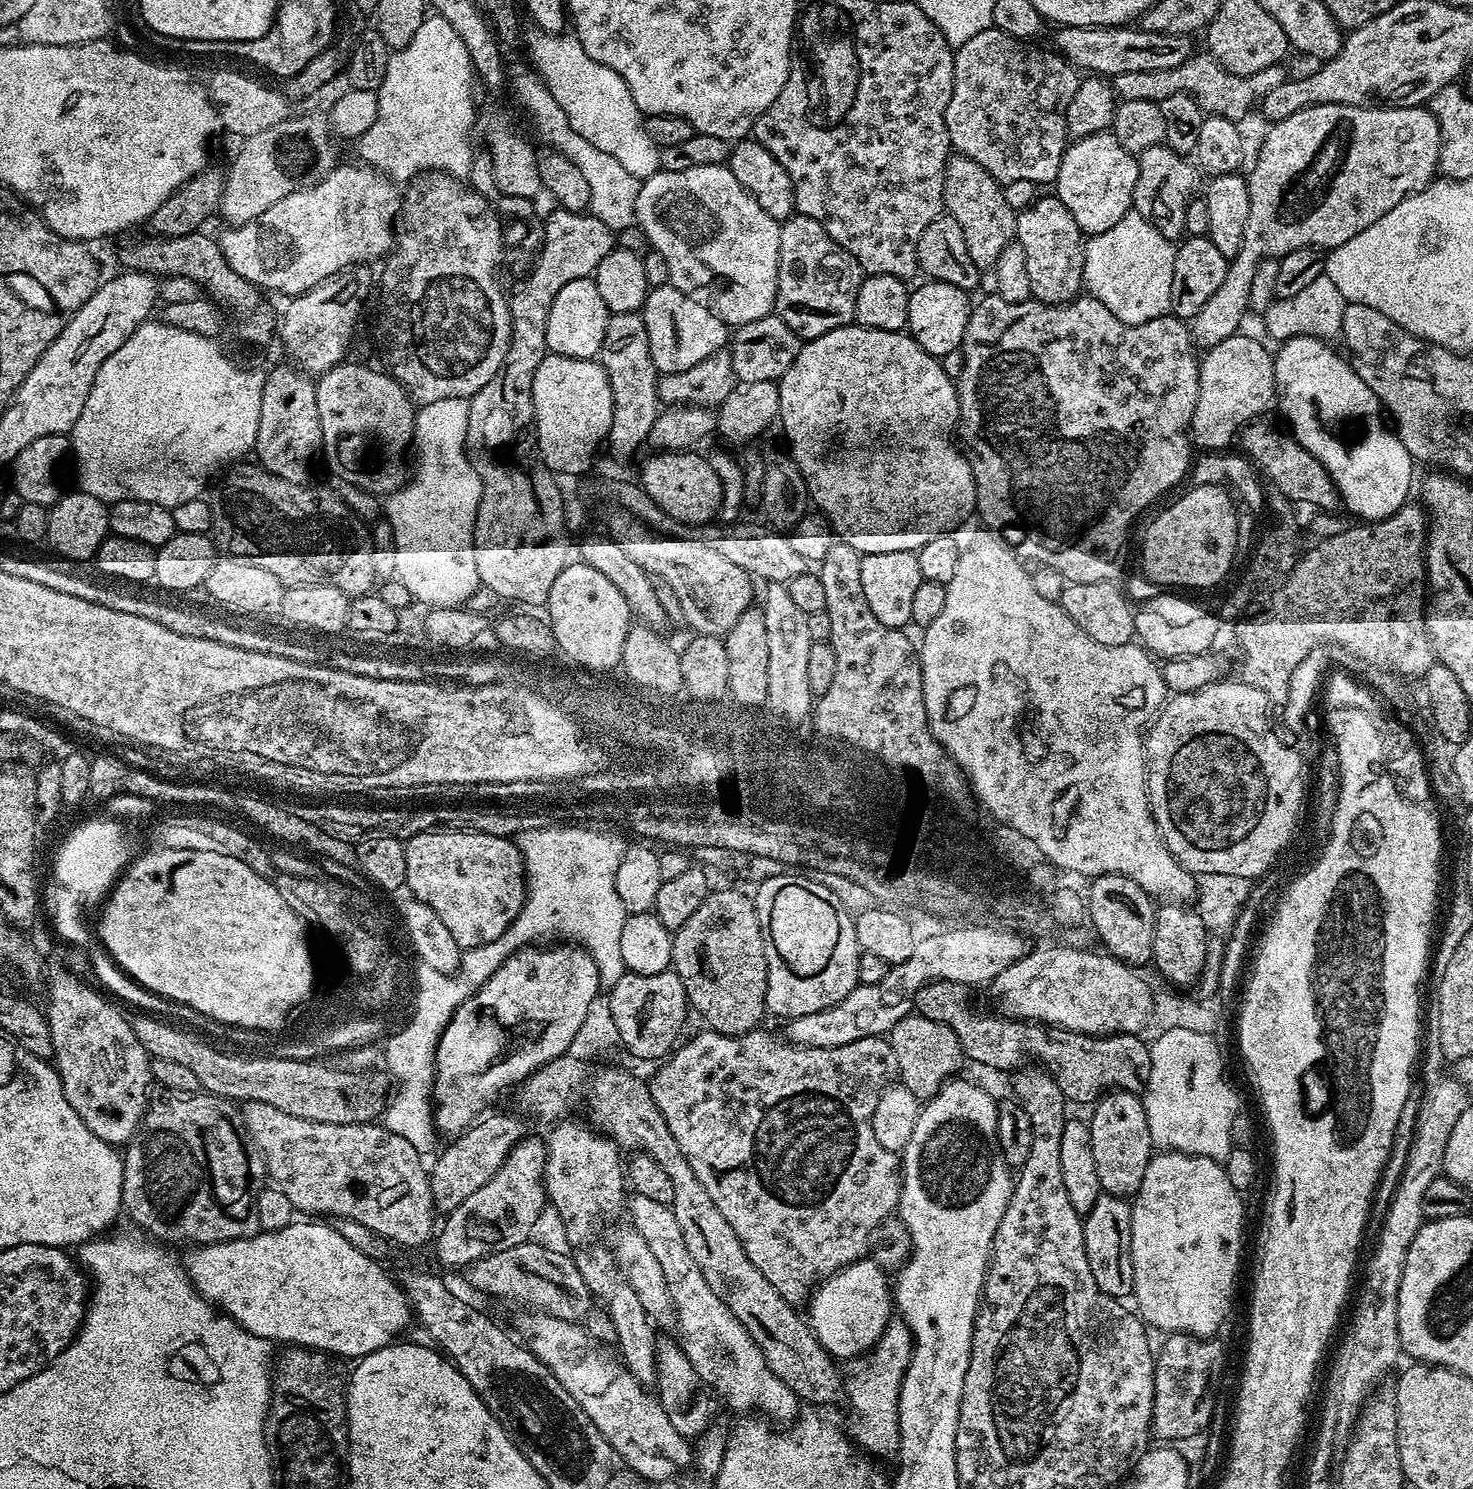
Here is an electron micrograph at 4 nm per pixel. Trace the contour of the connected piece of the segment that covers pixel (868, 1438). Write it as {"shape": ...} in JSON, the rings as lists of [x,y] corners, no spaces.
{"shape":[[[892,1318],[889,1319],[888,1327],[885,1328],[884,1333],[880,1335],[880,1341],[876,1343],[876,1347],[871,1349],[855,1365],[857,1368],[849,1376],[847,1373],[846,1396],[852,1399],[852,1408],[856,1411],[857,1416],[857,1420],[852,1424],[850,1436],[865,1453],[873,1458],[883,1458],[882,1456],[895,1457],[900,1451],[900,1411],[898,1410],[898,1402],[900,1401],[900,1387],[904,1381],[904,1372],[908,1369],[911,1357],[912,1335],[910,1330],[904,1325],[903,1320]]]}

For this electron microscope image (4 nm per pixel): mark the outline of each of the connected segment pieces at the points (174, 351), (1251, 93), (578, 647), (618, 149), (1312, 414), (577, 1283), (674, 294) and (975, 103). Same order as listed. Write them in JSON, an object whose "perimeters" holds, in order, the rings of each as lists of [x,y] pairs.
{"perimeters":[[[[145,322],[102,362],[98,374],[94,378],[94,386],[90,386],[90,394],[86,398],[86,406],[82,406],[82,414],[78,414],[78,422],[70,433],[70,452],[76,456],[76,472],[80,475],[79,491],[90,494],[94,498],[105,502],[117,500],[145,500],[160,504],[164,508],[172,509],[187,500],[195,500],[201,495],[204,483],[212,476],[212,471],[219,464],[227,460],[239,461],[253,451],[256,447],[258,434],[258,418],[262,410],[262,390],[264,389],[265,373],[255,372],[252,368],[239,368],[222,349],[216,345],[217,341],[211,336],[194,334],[190,330],[179,329],[163,322]]],[[[1194,54],[1182,66],[1170,66],[1170,70],[1133,70],[1130,74],[1118,74],[1111,77],[1113,92],[1120,100],[1154,100],[1170,98],[1170,94],[1190,94],[1203,108],[1205,113],[1224,116],[1227,120],[1243,121],[1243,116],[1251,108],[1255,109],[1274,86],[1278,86],[1286,78],[1286,72],[1280,64],[1266,66],[1266,70],[1258,70],[1254,74],[1234,74],[1226,70],[1210,54]]],[[[570,562],[562,574],[554,578],[546,605],[546,619],[552,626],[557,649],[561,653],[564,651],[571,663],[601,674],[607,673],[607,668],[615,669],[619,665],[630,627],[630,613],[622,590],[618,590],[606,574],[594,570],[594,566]]],[[[532,30],[528,36],[528,56],[550,94],[554,94],[558,106],[562,106],[572,129],[582,134],[590,146],[598,146],[598,150],[612,155],[641,182],[661,171],[660,149],[650,142],[650,134],[646,134],[644,125],[645,115],[638,110],[634,98],[630,98],[626,82],[610,70],[610,66],[594,62],[578,37]]],[[[1296,336],[1283,341],[1277,347],[1280,349],[1275,349],[1278,408],[1280,404],[1288,419],[1287,427],[1291,435],[1310,450],[1330,474],[1343,507],[1348,507],[1354,515],[1360,516],[1356,518],[1364,522],[1384,520],[1387,516],[1393,516],[1403,504],[1409,503],[1408,491],[1412,488],[1414,461],[1399,435],[1384,425],[1385,413],[1374,390],[1362,382],[1351,363],[1343,355],[1340,357],[1332,347],[1329,341],[1319,340],[1318,337]]],[[[525,1242],[510,1246],[510,1250],[498,1250],[480,1260],[473,1261],[463,1269],[464,1280],[480,1292],[502,1296],[506,1300],[517,1300],[525,1309],[541,1312],[554,1318],[583,1321],[590,1307],[590,1293],[575,1259],[563,1256],[552,1248]]],[[[670,282],[649,291],[642,315],[650,342],[650,358],[660,374],[690,370],[690,366],[698,366],[702,358],[710,358],[710,354],[721,351],[730,340],[729,325],[723,324],[707,303],[686,295]]],[[[990,27],[982,30],[982,34],[974,34],[974,38],[970,38],[970,42],[959,45],[955,49],[952,58],[954,62],[954,82],[952,83],[950,102],[946,106],[946,114],[944,115],[949,145],[959,155],[978,162],[978,166],[982,166],[982,170],[989,172],[993,178],[999,180],[1001,185],[1004,186],[1020,184],[1023,180],[1028,184],[1048,185],[1055,181],[1066,147],[1066,106],[1070,106],[1070,98],[1074,98],[1074,90],[1078,90],[1081,82],[1077,69],[1073,68],[1063,56],[1052,50],[1043,52],[1042,49],[1035,48],[1034,44],[1032,42],[1025,42],[1018,37],[1011,37],[1010,34],[1006,34],[998,28]]]]}

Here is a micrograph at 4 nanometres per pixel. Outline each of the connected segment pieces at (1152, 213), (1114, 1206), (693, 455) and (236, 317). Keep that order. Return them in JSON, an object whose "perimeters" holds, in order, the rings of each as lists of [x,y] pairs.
{"perimeters":[[[[1165,143],[1150,146],[1150,150],[1139,153],[1138,159],[1140,165],[1138,182],[1134,186],[1133,209],[1142,218],[1146,218],[1146,222],[1150,222],[1158,234],[1170,241],[1179,241],[1185,235],[1186,206],[1193,199],[1195,192],[1192,191],[1195,190],[1201,173],[1188,156],[1180,156]]],[[[1101,1194],[1094,1206],[1083,1217],[1086,1262],[1090,1262],[1090,1274],[1098,1282],[1098,1290],[1117,1298],[1131,1297],[1134,1292],[1134,1266],[1130,1250],[1132,1206],[1125,1197]]],[[[699,451],[656,452],[644,464],[638,483],[646,495],[666,514],[684,524],[699,526],[717,519],[724,502],[724,491],[711,459],[699,456]]],[[[207,231],[191,232],[185,236],[178,238],[166,238],[165,236],[154,236],[143,234],[144,236],[136,236],[133,240],[128,240],[120,248],[120,260],[124,263],[125,269],[133,272],[151,272],[156,276],[188,276],[191,280],[199,280],[202,282],[202,288],[211,299],[220,305],[221,309],[229,310],[232,308],[232,316],[230,318],[236,322],[236,336],[240,340],[245,340],[248,344],[268,344],[278,332],[278,316],[272,313],[270,305],[264,301],[265,293],[256,285],[252,284],[246,278],[242,278],[242,274],[234,274],[234,270],[226,262],[226,258],[222,254],[219,243],[215,239],[212,240],[207,236]]]]}

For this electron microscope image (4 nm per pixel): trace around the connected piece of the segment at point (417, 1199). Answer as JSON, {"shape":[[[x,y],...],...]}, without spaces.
{"shape":[[[253,1100],[239,1105],[238,1116],[247,1139],[256,1143],[272,1175],[271,1183],[286,1194],[297,1213],[313,1212],[316,1218],[350,1218],[393,1245],[405,1244],[408,1248],[433,1239],[432,1183],[426,1164],[424,1168],[420,1161],[421,1153],[405,1138],[376,1122],[310,1122]]]}

